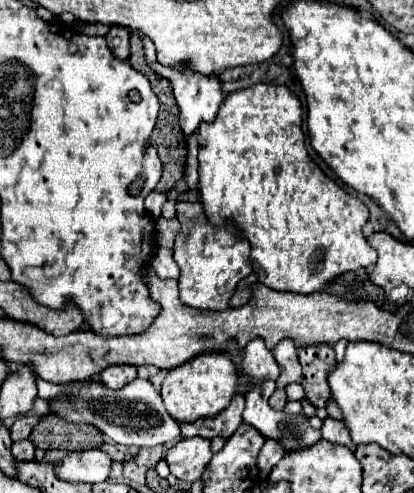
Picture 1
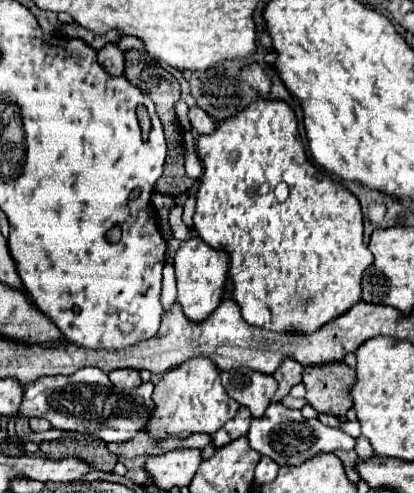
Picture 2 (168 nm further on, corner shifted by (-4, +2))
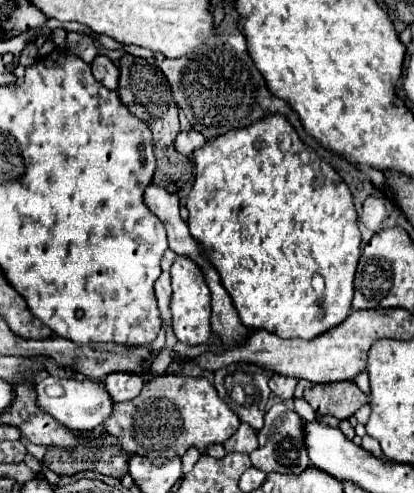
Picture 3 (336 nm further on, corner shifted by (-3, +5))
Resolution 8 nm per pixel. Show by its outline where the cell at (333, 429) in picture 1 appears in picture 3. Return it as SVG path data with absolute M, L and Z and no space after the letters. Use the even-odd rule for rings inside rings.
M368 435L363 436L361 440L361 446L374 456L380 459L386 459L382 453L380 444L372 437Z

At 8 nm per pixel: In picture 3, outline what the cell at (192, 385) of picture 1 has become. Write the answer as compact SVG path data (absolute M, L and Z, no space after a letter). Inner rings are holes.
M162 375L154 381L146 383L142 393L126 403L116 403L116 413L112 413L112 421L104 425L108 433L116 435L124 447L124 451L132 451L134 455L144 455L150 459L156 457L182 457L190 445L198 447L202 453L210 443L222 443L228 439L240 425L236 413L218 397L214 385L206 377L186 377L186 375Z

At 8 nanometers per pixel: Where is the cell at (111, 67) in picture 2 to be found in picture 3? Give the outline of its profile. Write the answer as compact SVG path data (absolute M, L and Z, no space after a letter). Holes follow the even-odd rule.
M98 55L92 61L92 73L98 81L102 81L102 85L106 85L108 89L116 89L118 87L118 77L120 71L116 67L114 61L110 61L106 55Z

